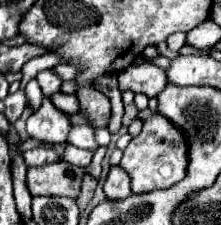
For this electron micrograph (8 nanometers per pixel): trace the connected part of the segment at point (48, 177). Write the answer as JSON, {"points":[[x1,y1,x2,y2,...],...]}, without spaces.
{"points":[[67,162,27,168,27,190,31,196,67,196,77,198,85,168]]}

